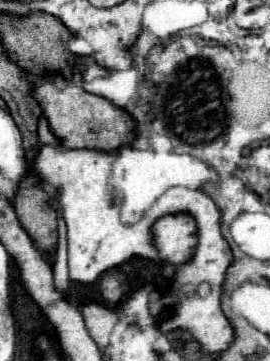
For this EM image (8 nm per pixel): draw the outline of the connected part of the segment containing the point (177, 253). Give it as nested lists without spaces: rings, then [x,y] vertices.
[[[187,212],[161,216],[151,226],[153,246],[157,248],[159,260],[169,266],[181,266],[191,262],[197,244],[197,224]]]

